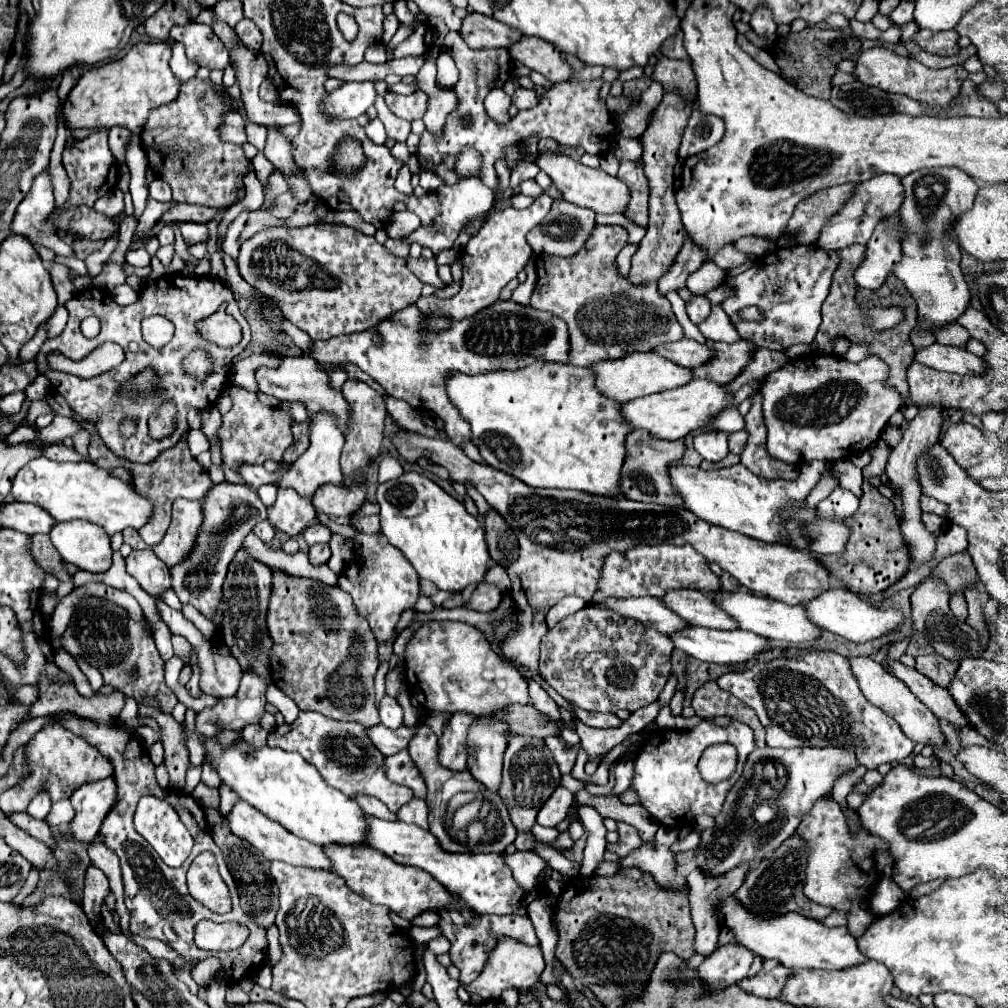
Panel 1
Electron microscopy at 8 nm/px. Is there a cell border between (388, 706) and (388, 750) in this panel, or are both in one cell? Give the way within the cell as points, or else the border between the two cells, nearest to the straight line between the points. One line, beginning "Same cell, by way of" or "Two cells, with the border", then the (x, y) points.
Two cells, with the border (381, 723), (383, 723), (385, 726), (387, 726), (387, 728), (390, 728), (391, 730), (396, 730), (397, 728), (400, 728), (404, 725)

